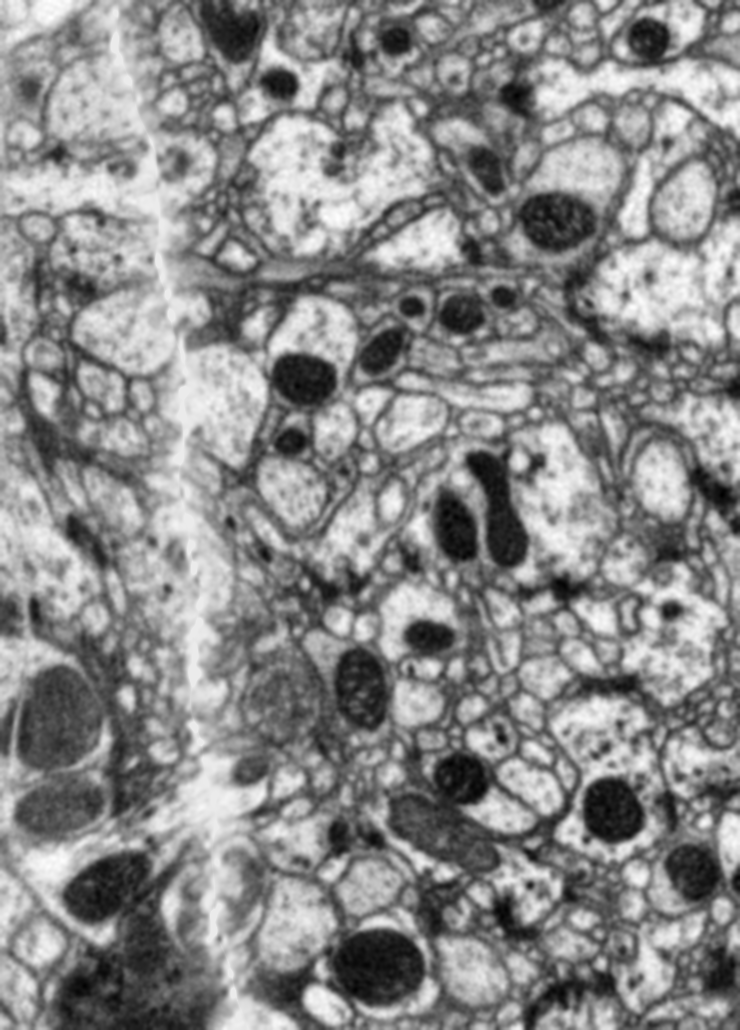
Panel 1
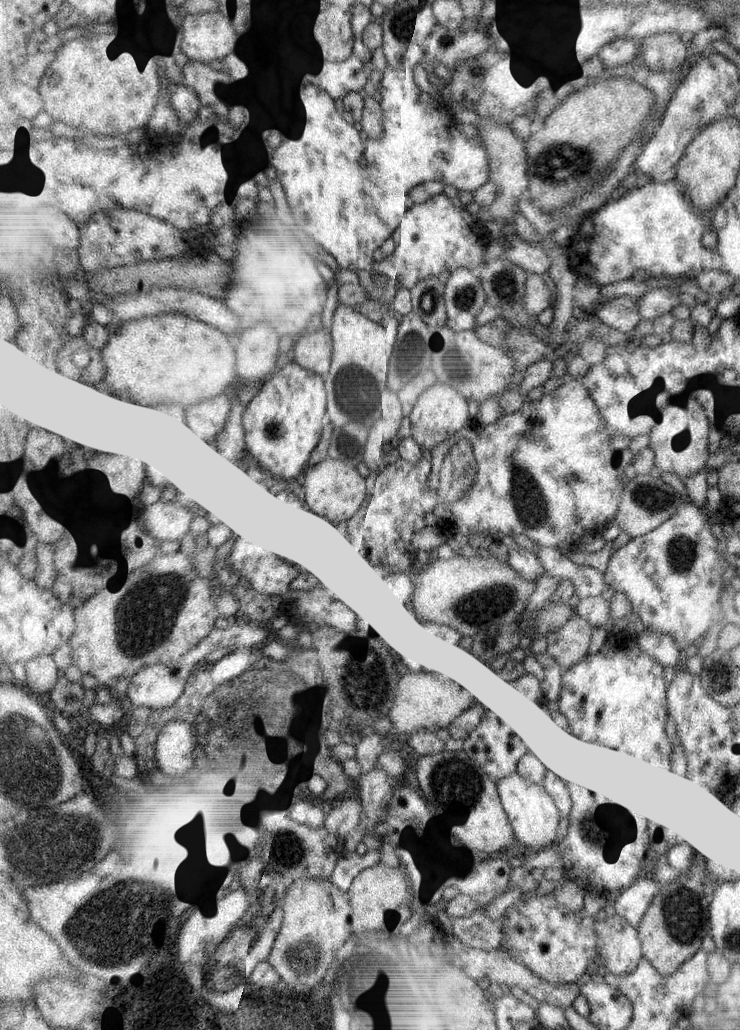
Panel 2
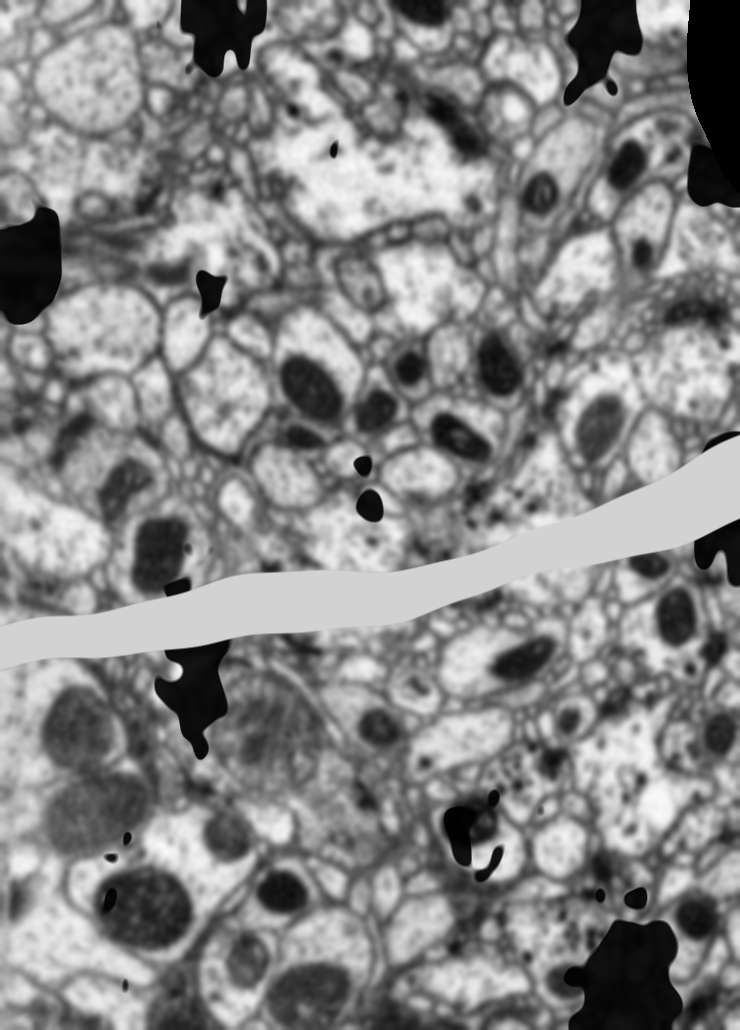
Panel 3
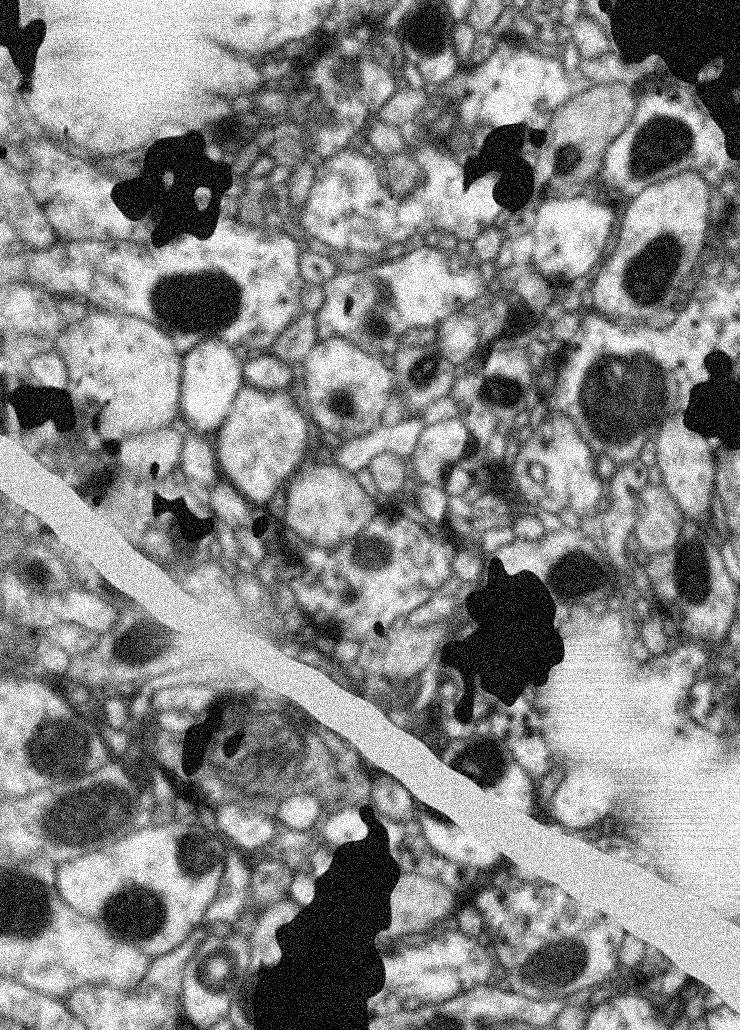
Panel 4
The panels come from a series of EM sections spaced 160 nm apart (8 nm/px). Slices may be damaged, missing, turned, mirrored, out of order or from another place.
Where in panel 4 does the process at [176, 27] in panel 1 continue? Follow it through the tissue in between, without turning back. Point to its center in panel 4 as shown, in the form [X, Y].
[213, 66]

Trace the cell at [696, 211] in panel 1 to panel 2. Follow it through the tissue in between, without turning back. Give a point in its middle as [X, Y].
[712, 166]

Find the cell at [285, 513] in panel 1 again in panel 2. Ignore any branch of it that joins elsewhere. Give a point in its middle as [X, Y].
[333, 490]

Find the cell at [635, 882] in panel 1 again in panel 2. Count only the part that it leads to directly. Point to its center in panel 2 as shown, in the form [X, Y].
[632, 904]

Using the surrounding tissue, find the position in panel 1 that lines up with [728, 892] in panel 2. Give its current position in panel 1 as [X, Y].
[738, 854]

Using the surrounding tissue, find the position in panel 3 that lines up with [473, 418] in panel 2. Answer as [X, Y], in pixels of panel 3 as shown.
[459, 474]

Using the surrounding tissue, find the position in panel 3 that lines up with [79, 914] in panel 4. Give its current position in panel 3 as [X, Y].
[101, 919]

